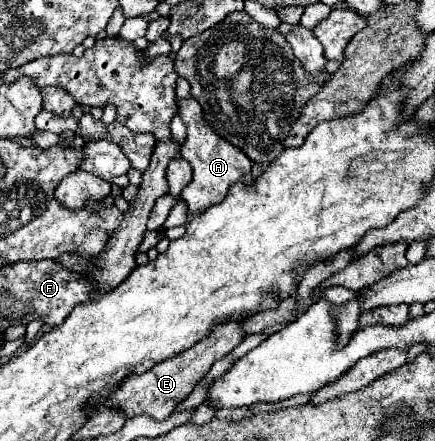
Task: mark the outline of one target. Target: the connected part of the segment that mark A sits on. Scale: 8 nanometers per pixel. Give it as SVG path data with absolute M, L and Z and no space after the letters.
M177 98L177 110L179 110L179 116L181 116L183 124L187 126L187 140L181 148L181 156L193 168L193 180L183 188L181 198L187 202L187 208L189 208L191 214L199 214L199 212L207 210L209 206L219 204L223 200L223 196L227 196L229 188L235 182L245 182L245 184L253 182L251 160L239 148L235 148L231 142L221 138L205 122L203 110L197 104L195 98Z

